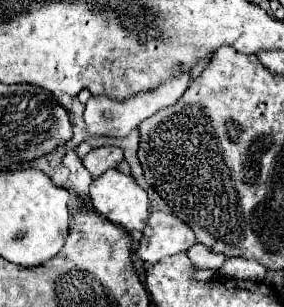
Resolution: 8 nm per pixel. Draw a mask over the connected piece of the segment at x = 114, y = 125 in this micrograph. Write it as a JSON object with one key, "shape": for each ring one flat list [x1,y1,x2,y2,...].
{"shape":[[179,75,175,77,171,83,165,83,163,87,157,87,155,91,147,91,143,95,137,95,135,99,129,99,127,103,115,103,111,99,107,99,105,95,99,97,91,97,87,107,85,107,85,123,87,123,87,131,91,135,107,135,107,137,127,137,131,131,135,131,139,127,141,121,145,121,147,117,155,115,159,109,171,107,177,103,177,99,181,99,181,95,185,93,185,89,189,87,191,77,189,75]]}

